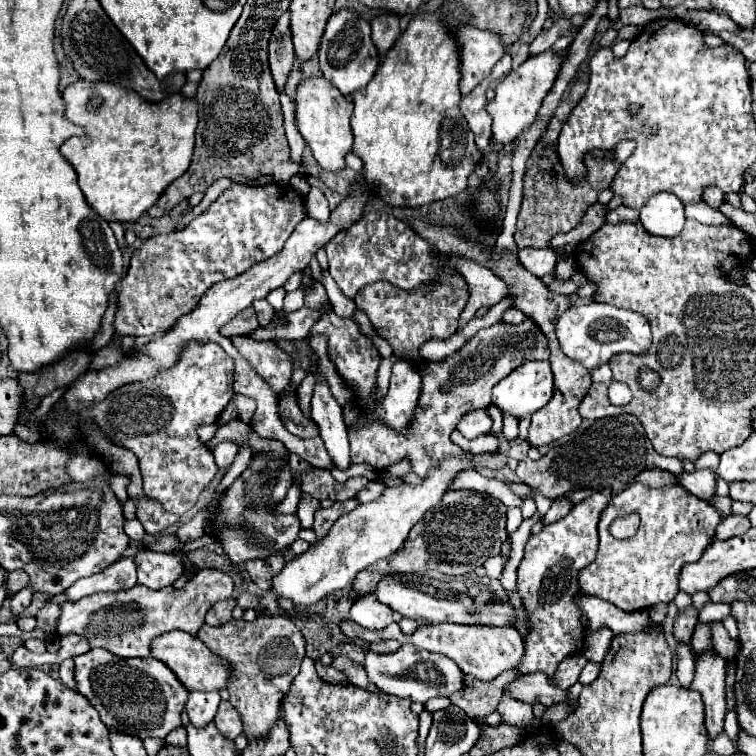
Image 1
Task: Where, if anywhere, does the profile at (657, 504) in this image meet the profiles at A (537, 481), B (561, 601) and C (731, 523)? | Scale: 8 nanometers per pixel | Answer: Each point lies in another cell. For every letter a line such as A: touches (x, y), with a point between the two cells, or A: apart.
A: touches (627, 483)
B: touches (597, 544)
C: touches (717, 526)

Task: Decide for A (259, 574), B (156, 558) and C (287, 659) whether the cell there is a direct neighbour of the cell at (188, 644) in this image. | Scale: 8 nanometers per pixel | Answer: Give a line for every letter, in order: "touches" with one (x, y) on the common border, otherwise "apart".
A: apart
B: apart
C: touches (219, 655)

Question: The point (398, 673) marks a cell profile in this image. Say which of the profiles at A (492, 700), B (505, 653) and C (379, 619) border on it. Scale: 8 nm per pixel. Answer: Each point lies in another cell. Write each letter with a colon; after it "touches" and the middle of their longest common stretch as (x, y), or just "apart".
A: touches (464, 691)
B: touches (437, 653)
C: apart

